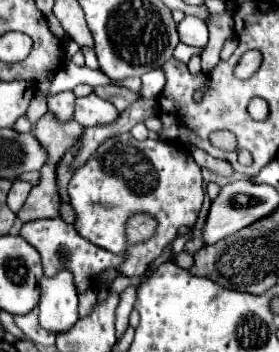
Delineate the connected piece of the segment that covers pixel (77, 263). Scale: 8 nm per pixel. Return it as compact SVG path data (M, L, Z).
M52 218L52 220L34 220L22 226L20 236L26 238L42 256L42 266L44 266L44 276L56 276L60 270L70 270L74 274L76 282L76 292L84 294L88 288L92 288L92 278L96 274L102 274L106 270L116 270L120 268L120 262L124 262L126 254L112 254L106 250L100 250L92 246L88 240L80 238L78 232L74 230L72 224L64 222L62 218Z

